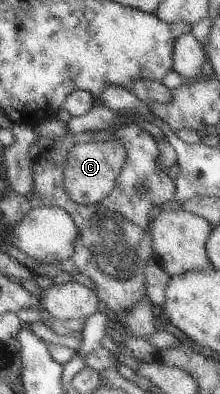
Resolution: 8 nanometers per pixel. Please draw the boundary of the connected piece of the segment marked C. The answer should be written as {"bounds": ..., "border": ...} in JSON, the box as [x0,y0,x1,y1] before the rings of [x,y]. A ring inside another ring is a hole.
{"bounds":[65,139,128,205],"border":[[[118,139],[76,144],[68,152],[65,163],[65,190],[72,201],[80,205],[98,205],[115,188],[121,169],[125,166],[128,151]]]}

